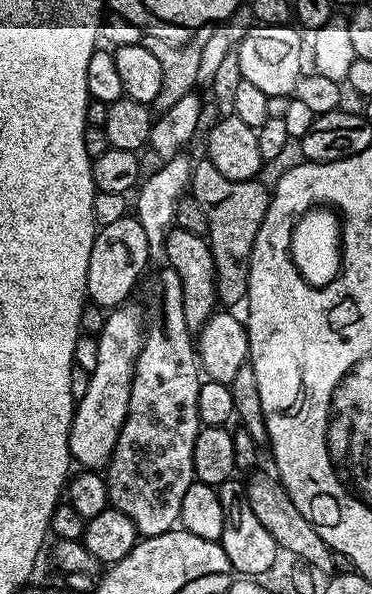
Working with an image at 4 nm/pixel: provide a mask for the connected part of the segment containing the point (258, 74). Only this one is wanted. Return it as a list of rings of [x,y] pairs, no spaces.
[[[254,25],[253,29],[247,30],[242,35],[237,46],[242,79],[256,85],[267,97],[294,96],[309,108],[313,116],[334,112],[342,105],[340,104],[342,85],[318,74],[310,76],[302,74],[300,59],[302,44],[302,33],[296,27]]]

